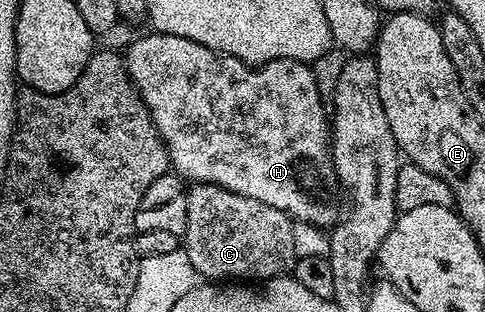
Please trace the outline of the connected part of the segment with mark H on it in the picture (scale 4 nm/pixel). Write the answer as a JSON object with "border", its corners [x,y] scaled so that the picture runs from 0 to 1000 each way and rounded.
{"border":[[[313,99],[309,112],[289,112],[258,157],[262,234],[272,263],[276,263],[278,285],[287,295],[287,311],[299,327],[299,340],[320,394],[320,410],[328,420],[328,439],[340,455],[351,535],[379,580],[456,596],[480,622],[497,622],[505,635],[522,635],[546,660],[579,673],[592,683],[602,708],[621,718],[647,718],[652,731],[668,737],[697,718],[703,702],[703,667],[699,679],[699,654],[691,644],[691,615],[697,619],[701,612],[701,596],[691,535],[682,516],[678,359],[676,349],[674,359],[666,349],[668,298],[660,285],[652,221],[639,202],[621,192],[565,192],[553,205],[511,212],[489,186],[431,160],[390,122],[365,122],[363,115],[322,99]]]}

